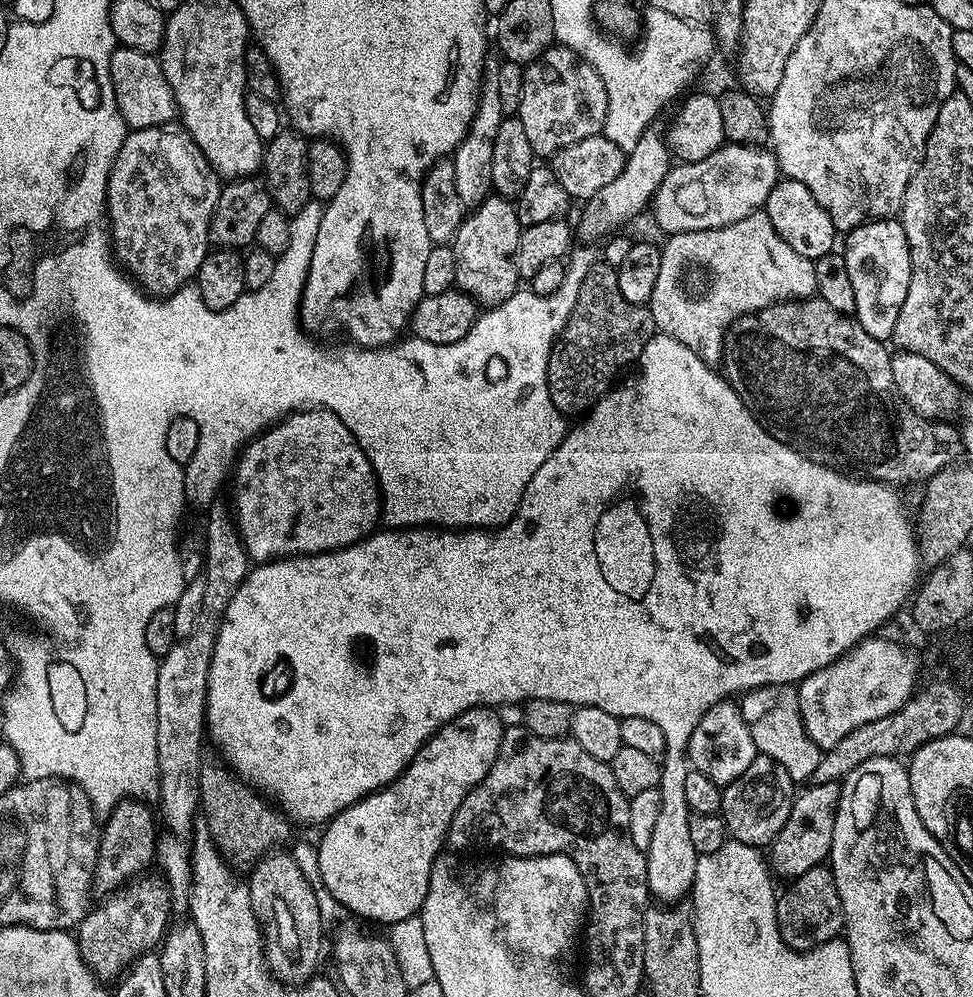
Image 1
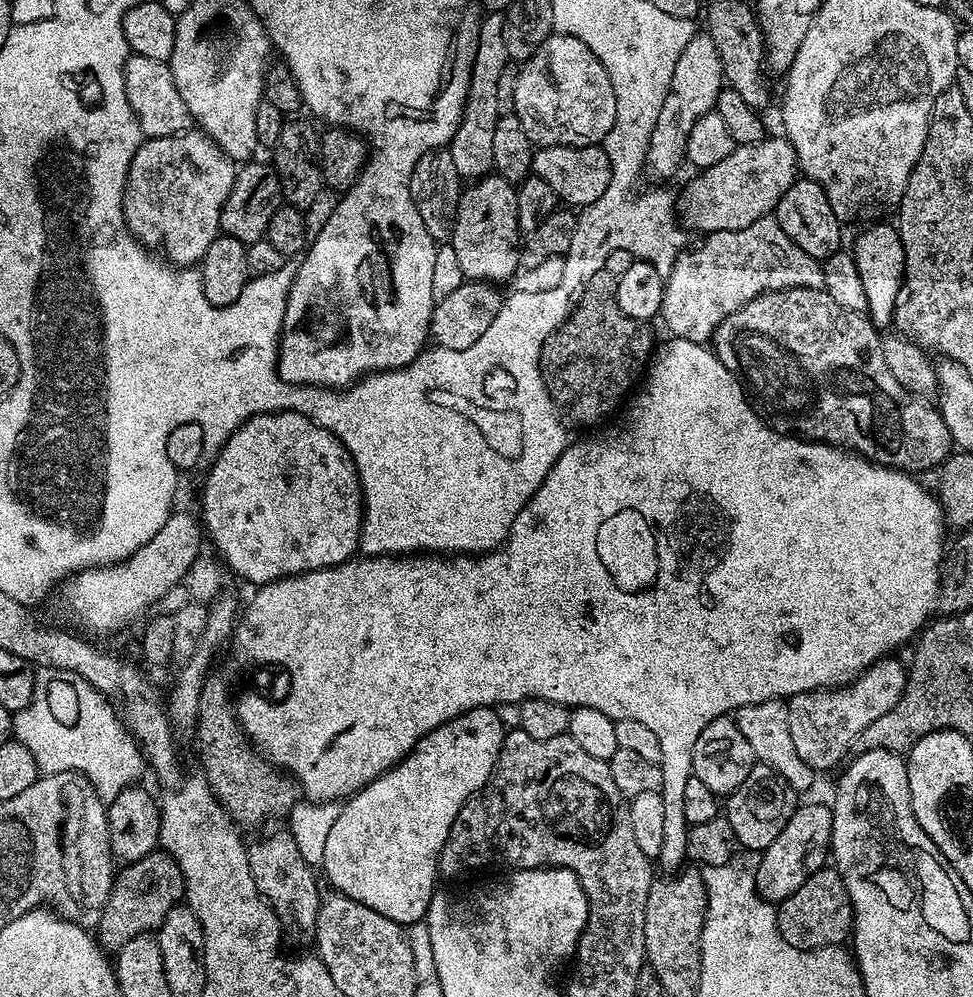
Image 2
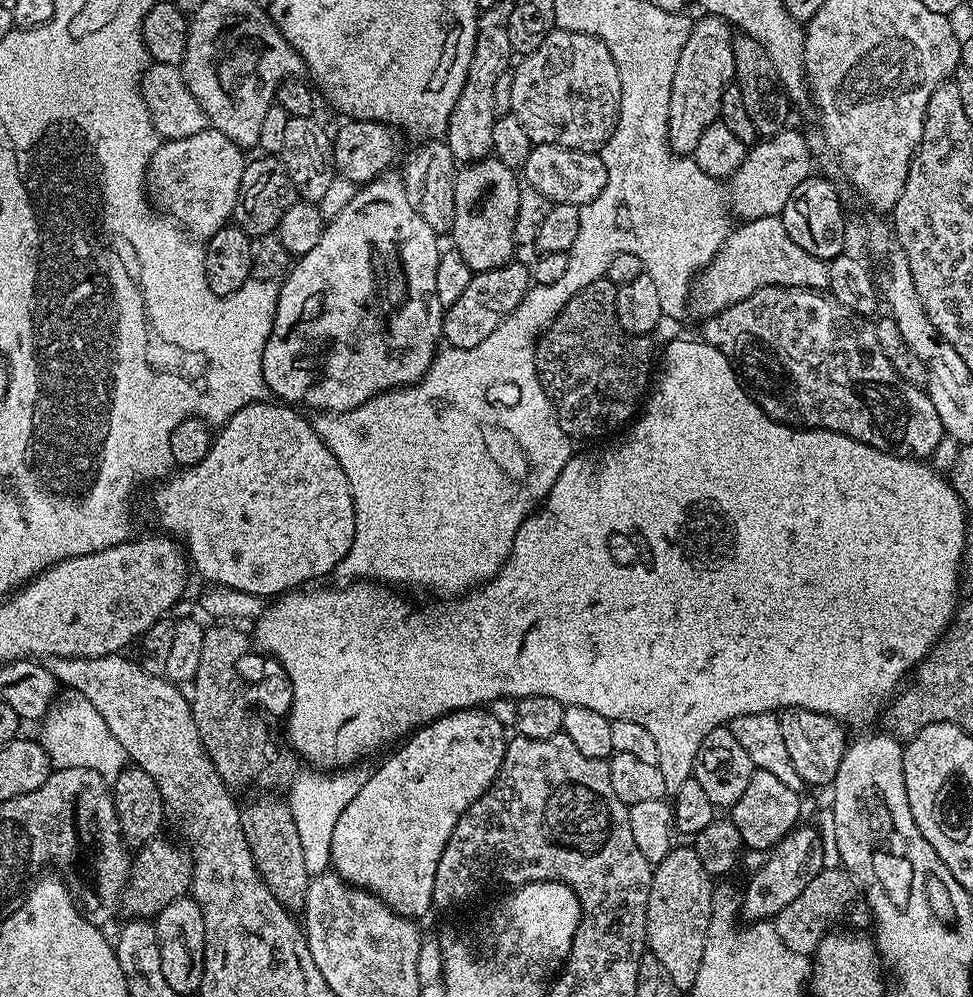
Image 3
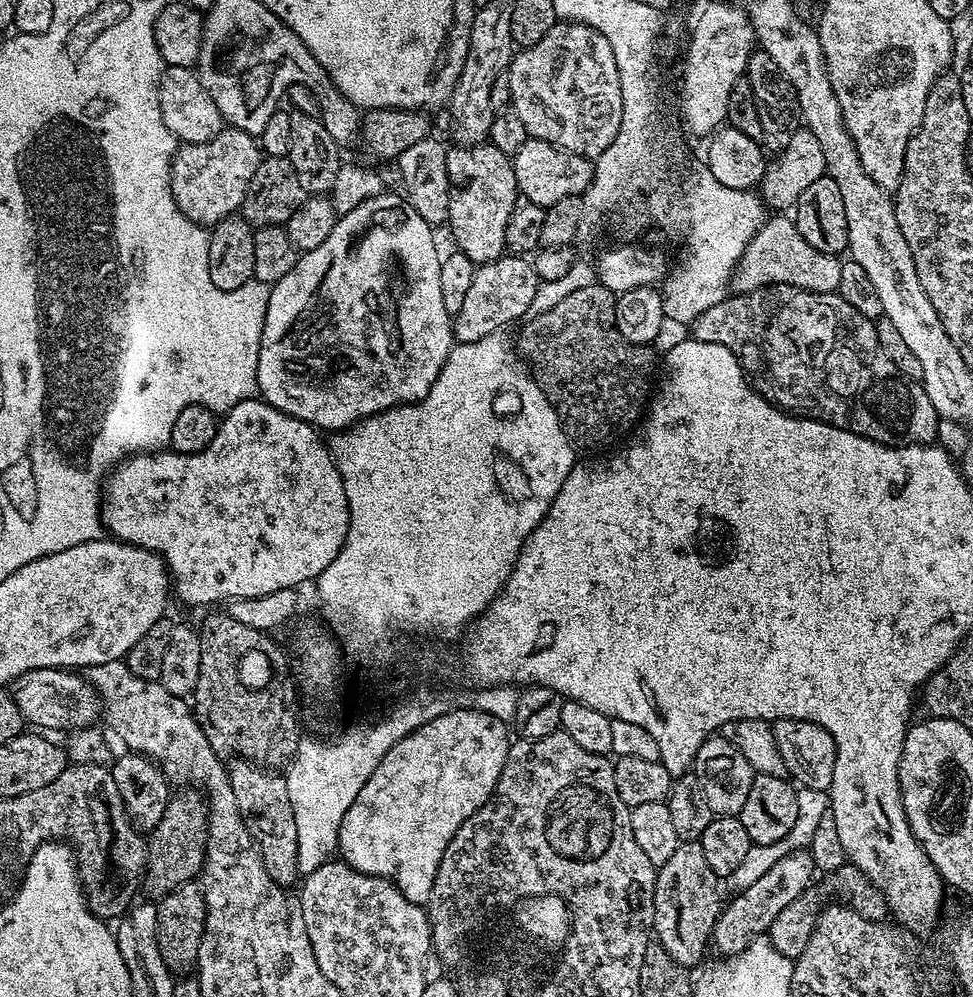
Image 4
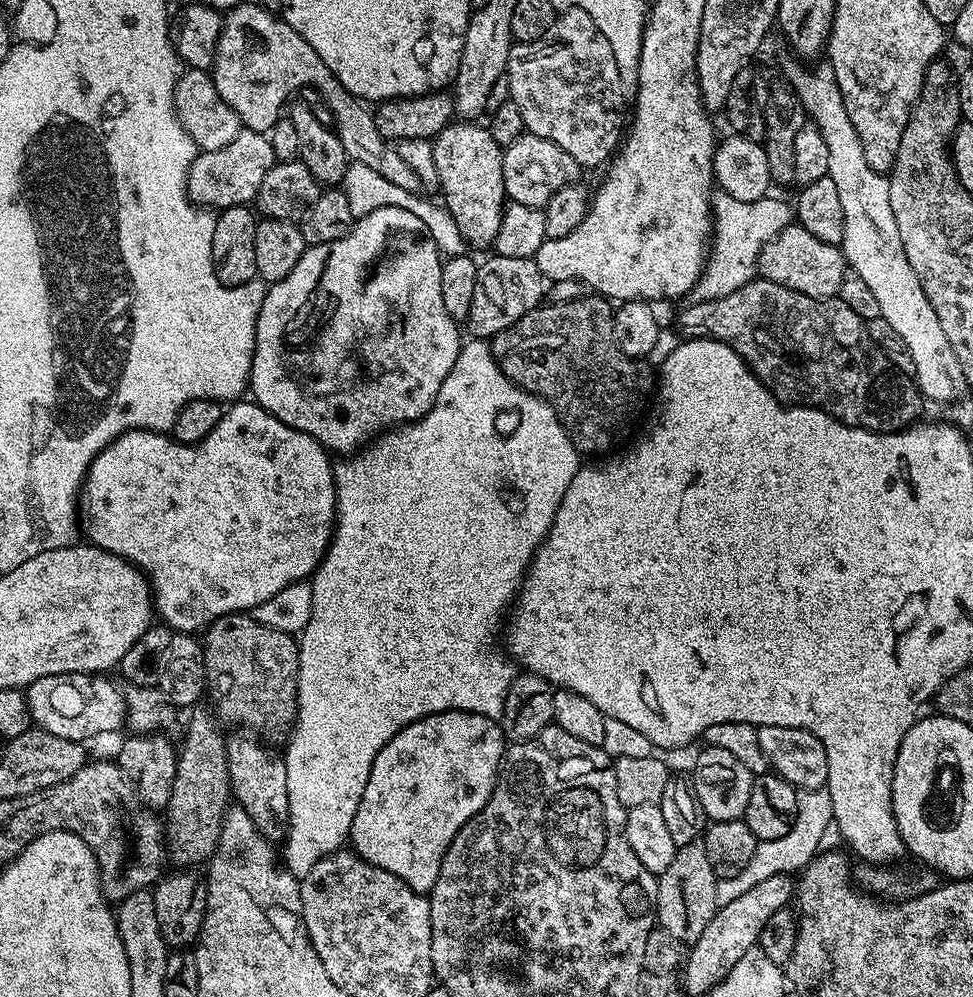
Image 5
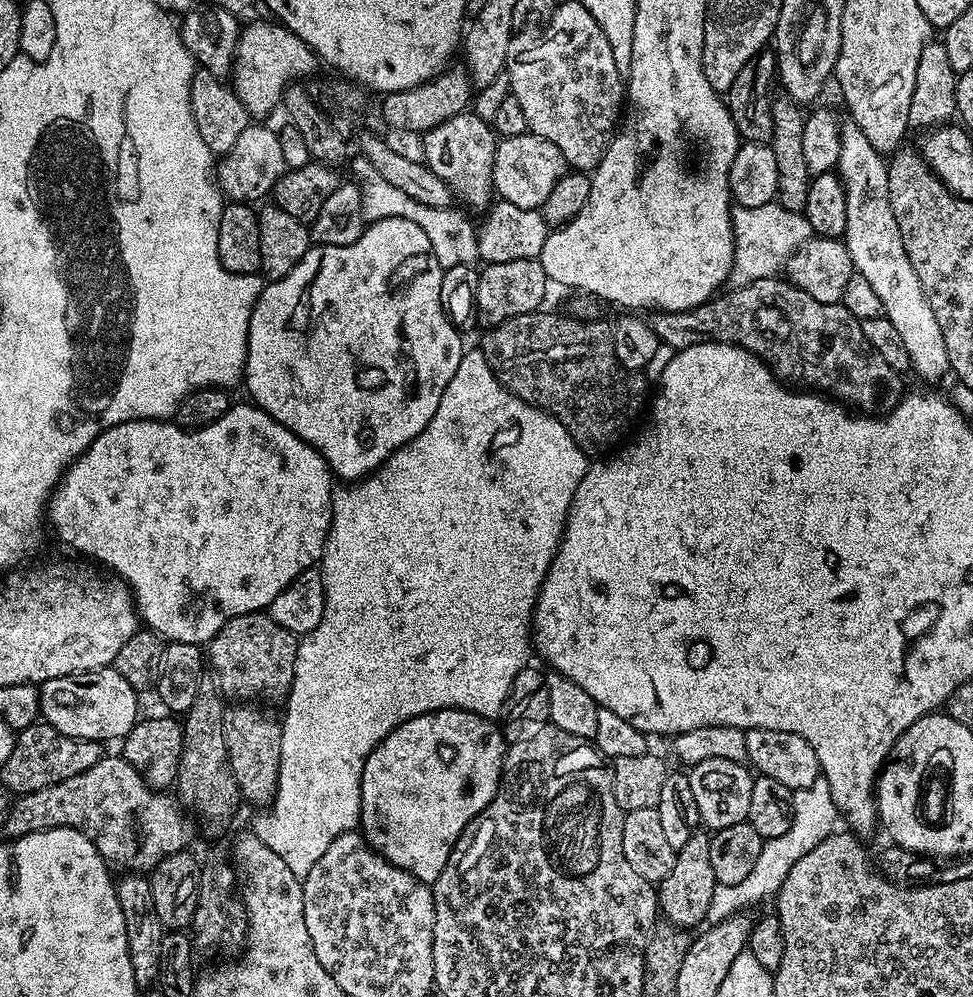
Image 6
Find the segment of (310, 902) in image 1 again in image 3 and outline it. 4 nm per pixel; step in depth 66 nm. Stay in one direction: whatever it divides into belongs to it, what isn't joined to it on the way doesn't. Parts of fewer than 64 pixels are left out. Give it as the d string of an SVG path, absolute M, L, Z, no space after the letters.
M260 794L253 804L244 804L240 810L242 830L246 834L246 842L250 846L250 854L254 858L254 866L260 872L266 886L282 902L289 912L301 911L308 894L310 867L305 863L302 854L301 839L294 824L294 814L288 802L279 800L276 794Z

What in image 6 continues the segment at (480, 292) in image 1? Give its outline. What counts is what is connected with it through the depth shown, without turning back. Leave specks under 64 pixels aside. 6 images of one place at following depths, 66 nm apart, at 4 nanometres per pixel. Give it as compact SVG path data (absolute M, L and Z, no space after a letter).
M465 110L450 118L450 122L442 122L442 126L434 126L434 130L423 133L422 143L423 163L431 172L438 174L438 178L442 178L453 197L465 204L465 209L484 210L493 203L492 166L498 137L489 121L478 118L475 111Z

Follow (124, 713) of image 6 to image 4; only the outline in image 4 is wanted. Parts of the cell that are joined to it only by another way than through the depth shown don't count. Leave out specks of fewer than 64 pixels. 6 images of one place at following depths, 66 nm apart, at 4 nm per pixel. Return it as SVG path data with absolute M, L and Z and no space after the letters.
M43 668L42 670L30 670L12 681L10 691L14 702L18 702L18 710L22 714L25 725L31 726L36 730L48 730L53 728L60 732L63 728L67 730L79 730L95 725L102 712L102 705L99 694L94 691L91 684L79 671L65 670L62 668Z

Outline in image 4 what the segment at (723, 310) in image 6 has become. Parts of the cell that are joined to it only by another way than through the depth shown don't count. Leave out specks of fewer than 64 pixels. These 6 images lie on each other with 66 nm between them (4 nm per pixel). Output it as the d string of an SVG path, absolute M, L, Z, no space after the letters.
M767 284L753 292L728 294L710 310L698 314L690 331L693 340L726 346L738 358L752 389L782 412L821 420L879 444L930 444L937 439L936 427L941 427L942 421L923 383L907 380L900 373L878 342L875 323L858 314L836 292L808 292L789 284Z

